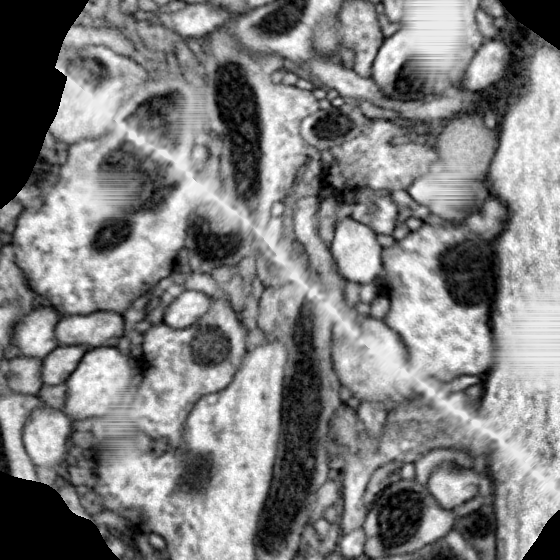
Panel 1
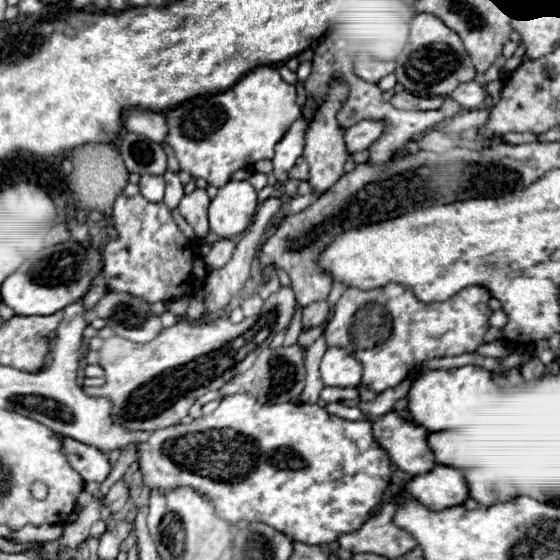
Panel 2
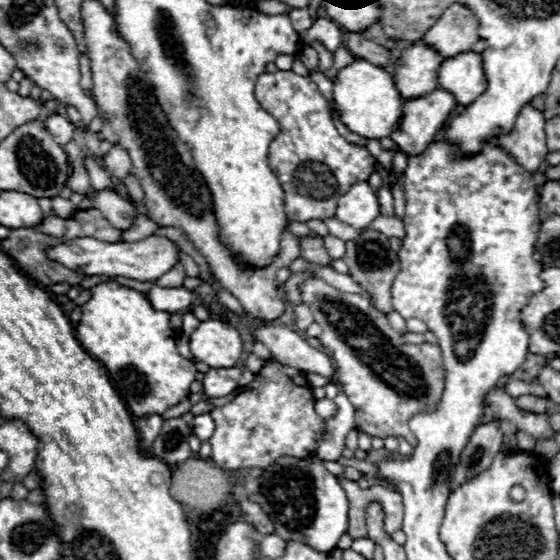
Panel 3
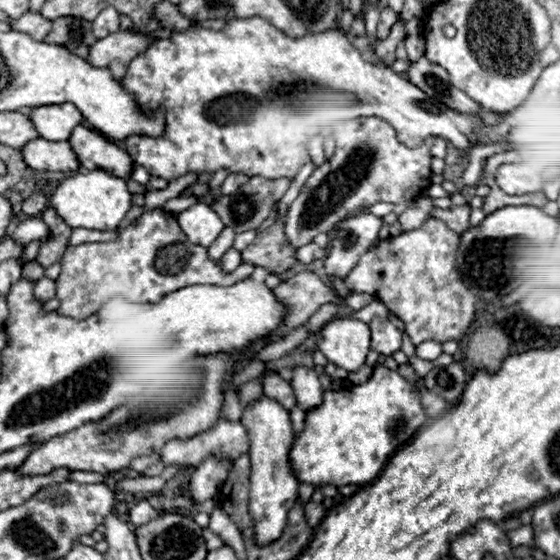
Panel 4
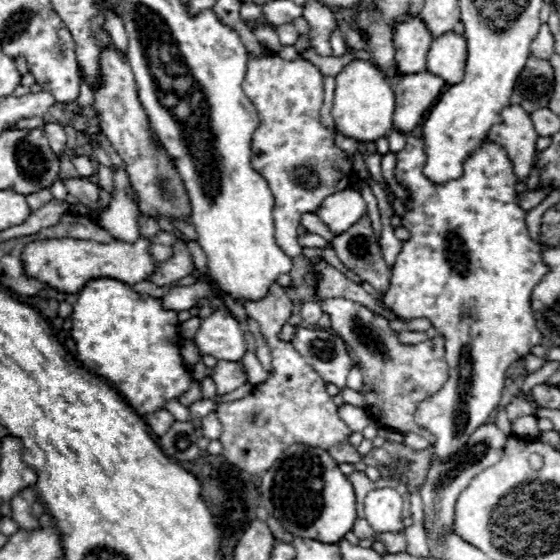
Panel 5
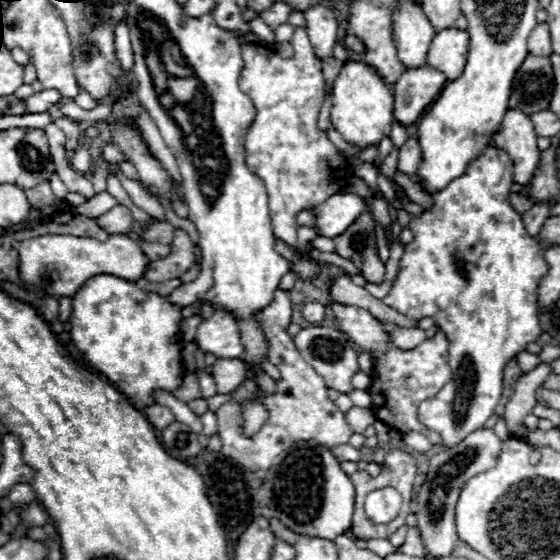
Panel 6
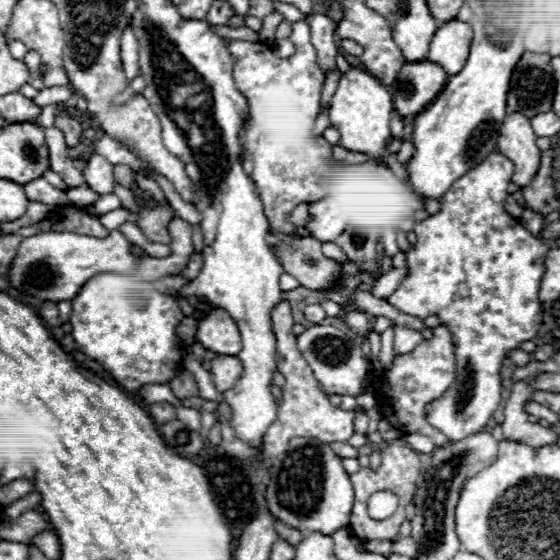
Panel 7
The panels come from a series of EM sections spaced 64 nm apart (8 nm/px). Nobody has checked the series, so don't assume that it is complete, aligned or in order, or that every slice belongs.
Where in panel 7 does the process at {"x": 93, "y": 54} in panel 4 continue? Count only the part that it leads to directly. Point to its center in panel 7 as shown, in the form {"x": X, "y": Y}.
{"x": 516, "y": 141}

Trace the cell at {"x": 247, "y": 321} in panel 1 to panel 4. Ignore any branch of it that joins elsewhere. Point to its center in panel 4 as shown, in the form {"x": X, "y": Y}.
{"x": 267, "y": 251}

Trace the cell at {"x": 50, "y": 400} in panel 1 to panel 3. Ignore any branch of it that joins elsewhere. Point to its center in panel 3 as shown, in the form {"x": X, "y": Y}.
{"x": 377, "y": 55}

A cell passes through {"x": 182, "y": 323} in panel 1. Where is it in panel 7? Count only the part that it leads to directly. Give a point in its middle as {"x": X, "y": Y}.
{"x": 328, "y": 218}

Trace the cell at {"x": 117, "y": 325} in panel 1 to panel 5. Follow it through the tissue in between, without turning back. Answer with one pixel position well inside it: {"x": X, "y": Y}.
{"x": 415, "y": 95}

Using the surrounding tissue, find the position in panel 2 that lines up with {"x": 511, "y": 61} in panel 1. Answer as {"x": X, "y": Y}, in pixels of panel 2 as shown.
{"x": 9, "y": 174}

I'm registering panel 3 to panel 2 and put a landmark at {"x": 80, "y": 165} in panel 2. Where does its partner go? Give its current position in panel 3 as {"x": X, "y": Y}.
{"x": 190, "y": 503}

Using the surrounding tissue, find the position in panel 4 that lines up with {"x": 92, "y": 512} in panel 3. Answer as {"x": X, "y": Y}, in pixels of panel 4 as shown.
{"x": 529, "y": 456}

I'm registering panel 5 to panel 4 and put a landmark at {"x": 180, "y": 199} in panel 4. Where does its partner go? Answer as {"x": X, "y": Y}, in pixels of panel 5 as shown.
{"x": 372, "y": 188}

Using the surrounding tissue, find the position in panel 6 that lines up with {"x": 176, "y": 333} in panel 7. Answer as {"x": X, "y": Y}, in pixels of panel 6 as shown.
{"x": 176, "y": 333}

